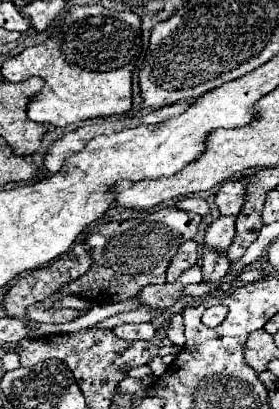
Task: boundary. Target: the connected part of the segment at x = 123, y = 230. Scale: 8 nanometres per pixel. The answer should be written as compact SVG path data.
M175 206L155 212L143 212L123 222L95 224L85 238L85 248L91 252L89 272L67 284L67 288L61 288L59 294L75 294L95 304L105 304L131 300L135 292L139 292L147 284L165 284L167 264L171 262L179 246L197 234L199 224L201 216L177 210Z

